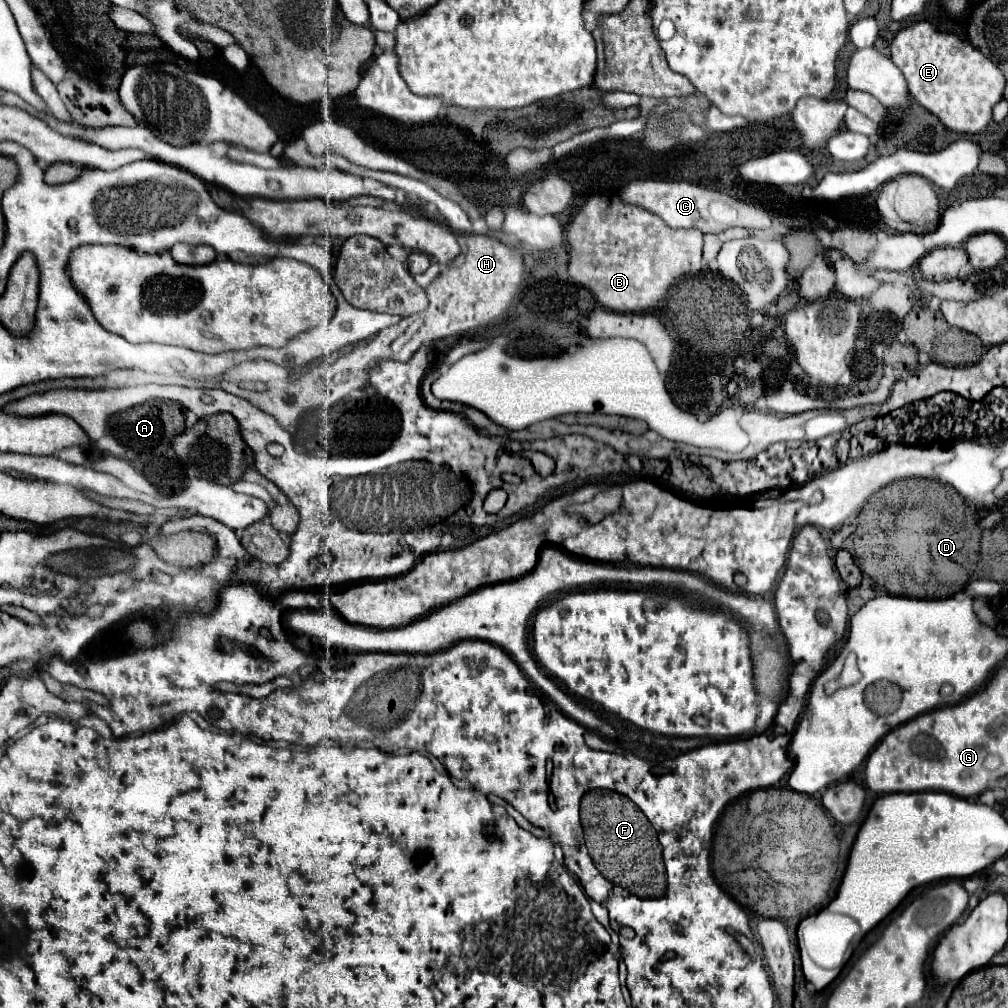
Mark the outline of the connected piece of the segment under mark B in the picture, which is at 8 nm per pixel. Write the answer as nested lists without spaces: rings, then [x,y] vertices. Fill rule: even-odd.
[[[592,196],[588,208],[582,208],[570,222],[566,236],[570,244],[570,262],[568,262],[570,280],[586,286],[604,308],[614,312],[642,312],[646,308],[652,308],[668,294],[668,288],[674,286],[678,278],[682,278],[684,274],[696,274],[704,268],[702,232],[670,228],[668,224],[664,224],[664,220],[660,220],[660,216],[640,206],[626,204],[618,196],[608,200]]]

